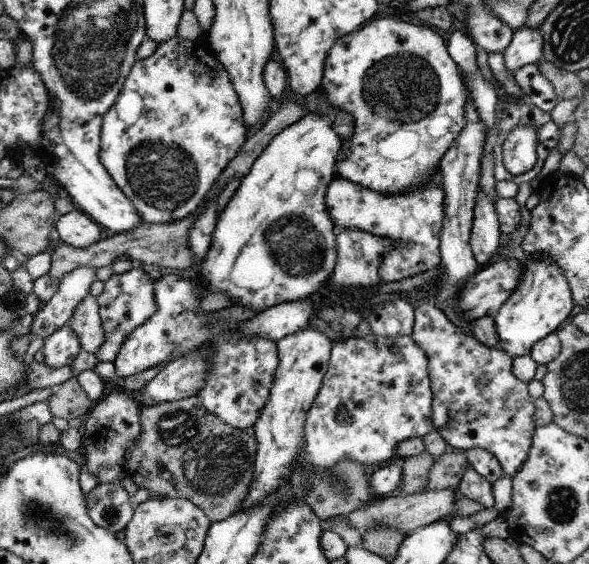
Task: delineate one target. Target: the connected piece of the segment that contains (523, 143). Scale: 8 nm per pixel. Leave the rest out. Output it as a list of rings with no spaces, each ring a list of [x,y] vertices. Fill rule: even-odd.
[[[515,127],[503,143],[503,165],[511,175],[521,175],[536,163],[537,131],[527,127]]]

